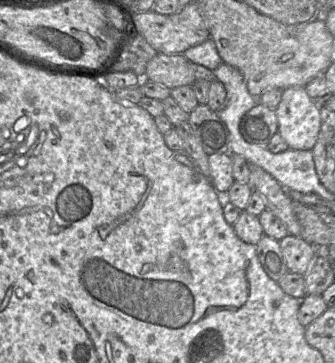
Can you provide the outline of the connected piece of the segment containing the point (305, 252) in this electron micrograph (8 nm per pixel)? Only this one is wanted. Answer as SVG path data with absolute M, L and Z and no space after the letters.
M287 235L279 240L288 271L304 275L313 257L317 254L317 247L309 244L301 237Z

